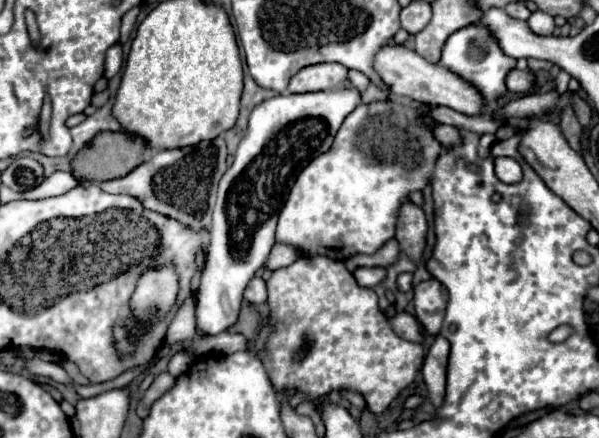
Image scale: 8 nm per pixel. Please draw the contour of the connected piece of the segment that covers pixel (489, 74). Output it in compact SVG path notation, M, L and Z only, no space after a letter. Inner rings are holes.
M471 24L471 26L465 26L465 28L453 32L443 46L439 64L449 68L453 74L463 78L465 82L473 84L479 90L479 94L483 96L483 102L485 102L483 108L489 108L507 92L505 78L515 68L515 60L509 58L507 54L503 54L503 50L499 50L499 44L495 42L495 38L491 38L491 34L479 24Z

